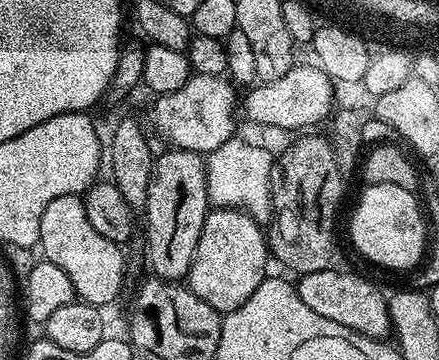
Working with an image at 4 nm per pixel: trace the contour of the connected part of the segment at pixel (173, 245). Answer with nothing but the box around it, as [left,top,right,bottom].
[144,148,209,281]

